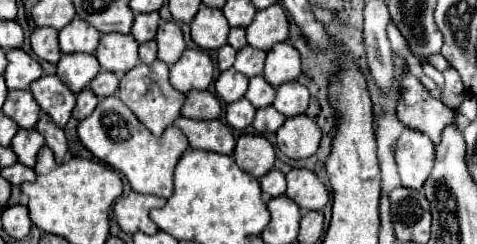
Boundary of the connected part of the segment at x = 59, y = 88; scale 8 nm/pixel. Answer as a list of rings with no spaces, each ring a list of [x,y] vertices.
[[[41,76],[29,86],[29,90],[41,110],[63,128],[75,106],[75,94],[57,76]]]

